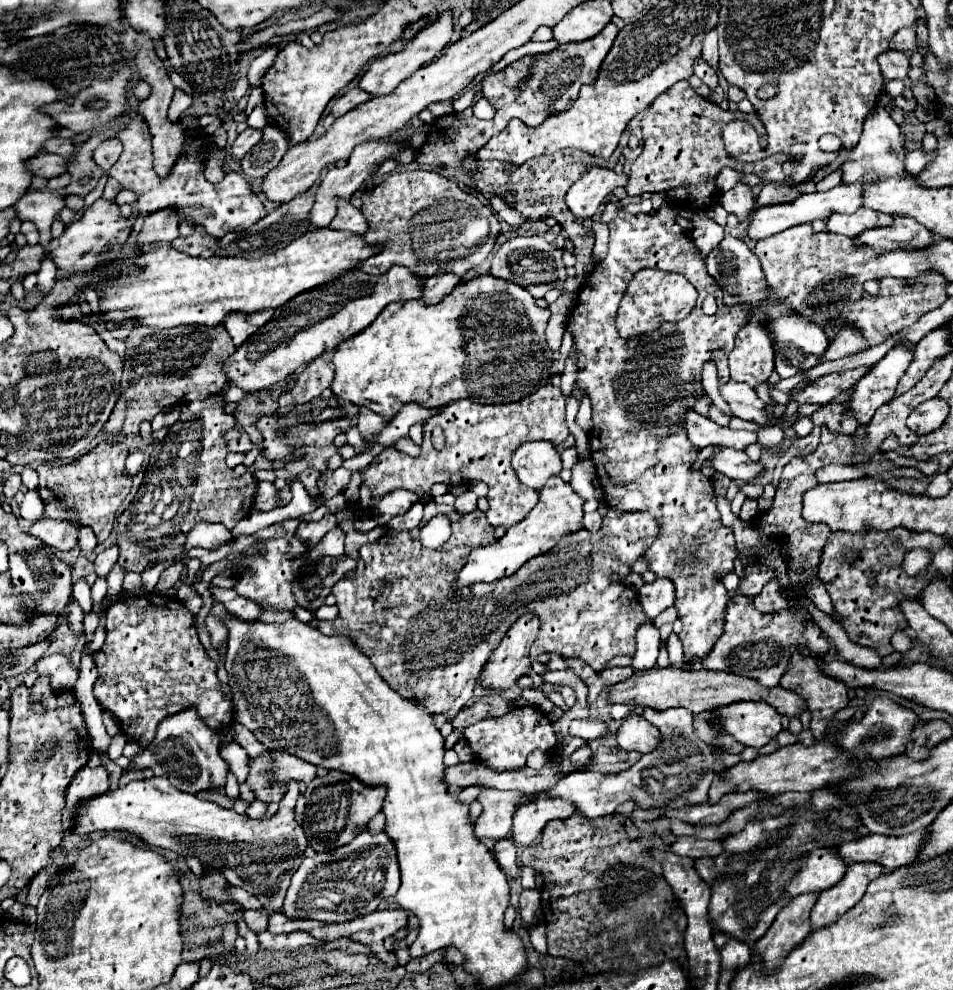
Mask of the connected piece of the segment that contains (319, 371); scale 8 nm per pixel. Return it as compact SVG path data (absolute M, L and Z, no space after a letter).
M318 356L314 360L310 360L302 372L292 374L296 378L296 384L288 390L284 390L278 398L278 414L286 414L294 404L304 404L316 396L322 394L322 390L326 390L334 378L334 370L328 364L328 360L324 356Z

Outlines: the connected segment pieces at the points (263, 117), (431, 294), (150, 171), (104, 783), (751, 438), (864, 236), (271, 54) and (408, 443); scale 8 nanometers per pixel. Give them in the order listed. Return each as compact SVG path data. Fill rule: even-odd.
M260 104L248 115L247 124L249 127L263 129L268 124L268 115L264 104Z
M438 274L438 276L422 280L422 302L438 304L442 300L442 296L452 292L452 288L460 282L462 282L462 278L458 278L454 274Z
M132 116L130 122L120 126L118 132L124 150L118 158L118 162L110 170L102 170L100 166L94 164L92 160L92 146L82 142L78 150L72 154L72 158L66 164L66 170L72 174L72 182L62 190L64 194L76 194L76 196L86 196L88 186L80 186L82 176L92 176L92 188L96 182L106 174L106 178L118 180L126 190L132 190L136 194L136 212L140 216L158 212L160 208L172 208L180 222L190 220L194 226L202 226L210 236L220 238L232 230L244 230L250 228L256 220L266 216L266 208L260 202L258 194L252 190L252 184L240 174L240 172L226 172L224 180L220 184L212 184L204 178L204 164L208 160L208 154L212 150L212 144L206 140L208 136L202 134L202 130L186 130L184 136L184 148L180 156L176 158L172 170L168 176L158 176L154 170L154 154L152 154L152 140L148 132L148 124L142 116Z
M100 764L98 768L84 766L76 772L76 776L72 778L72 782L66 790L66 806L62 810L64 834L72 832L80 804L84 804L86 800L96 798L100 794L106 794L108 788L110 788L110 774L104 764Z
M694 410L684 414L684 430L688 440L696 448L704 448L710 444L716 446L730 446L736 450L744 450L748 444L756 442L756 432L748 430L728 430L718 424L714 424L710 418L696 414Z
M894 216L892 226L870 228L858 236L860 244L876 250L892 248L922 248L932 242L932 234L920 222L910 216Z
M272 44L272 46L268 46L258 58L252 60L252 64L250 64L250 68L248 68L248 82L250 82L250 88L262 84L262 76L264 76L264 72L272 66L272 62L274 62L278 50L280 50L280 44Z
M408 436L400 438L394 446L400 448L400 452L404 452L404 454L408 454L408 456L418 456L418 454L420 454L420 446L416 446Z

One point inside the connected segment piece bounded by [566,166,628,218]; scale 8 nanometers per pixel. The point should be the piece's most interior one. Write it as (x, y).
(583, 199)

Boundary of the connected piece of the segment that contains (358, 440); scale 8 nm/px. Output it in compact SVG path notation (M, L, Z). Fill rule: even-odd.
M352 426L347 432L346 432L347 442L349 444L352 444L360 454L366 452L368 448L364 446L364 443L362 442L363 438L356 426Z

